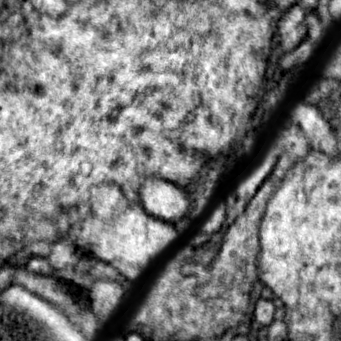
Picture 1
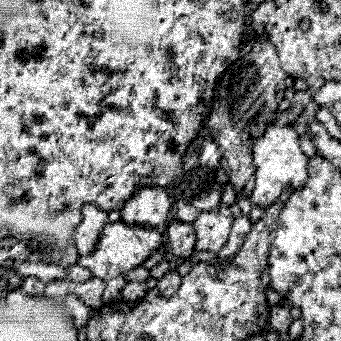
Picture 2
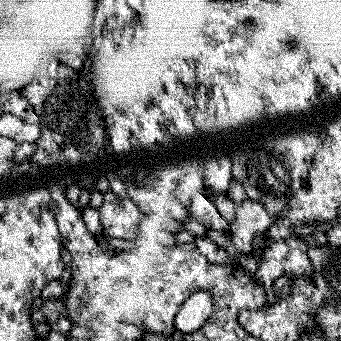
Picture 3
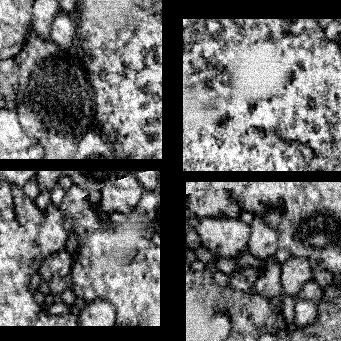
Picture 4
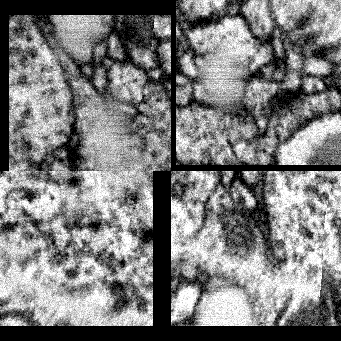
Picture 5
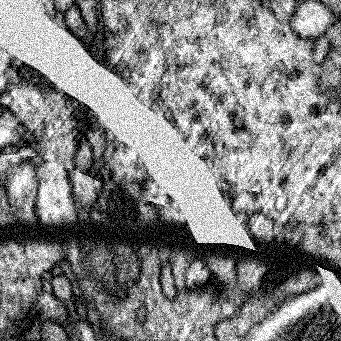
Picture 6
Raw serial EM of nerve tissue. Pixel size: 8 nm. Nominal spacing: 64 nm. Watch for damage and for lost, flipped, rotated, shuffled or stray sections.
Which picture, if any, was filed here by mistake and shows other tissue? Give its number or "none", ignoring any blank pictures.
none

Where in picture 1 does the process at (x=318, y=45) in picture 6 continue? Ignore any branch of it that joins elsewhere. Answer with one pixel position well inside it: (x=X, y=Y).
(x=30, y=14)

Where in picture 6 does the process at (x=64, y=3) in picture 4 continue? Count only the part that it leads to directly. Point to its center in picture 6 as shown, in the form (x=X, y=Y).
(x=86, y=2)

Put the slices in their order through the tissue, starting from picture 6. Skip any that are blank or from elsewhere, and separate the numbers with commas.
6, 1, 5, 2, 3, 4

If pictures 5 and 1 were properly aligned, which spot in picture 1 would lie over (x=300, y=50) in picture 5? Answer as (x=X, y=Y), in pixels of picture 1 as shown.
(x=59, y=233)

